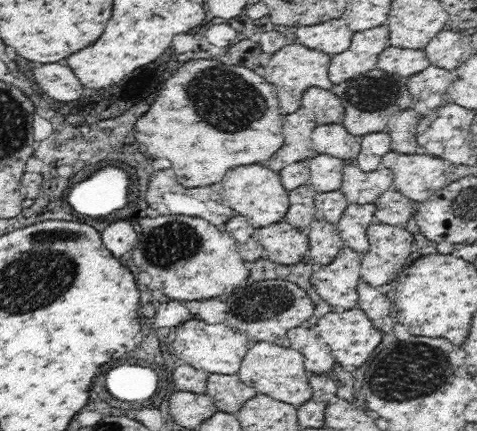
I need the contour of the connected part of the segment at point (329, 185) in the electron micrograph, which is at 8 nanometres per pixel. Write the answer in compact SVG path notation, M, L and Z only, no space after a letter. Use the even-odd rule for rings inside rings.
M318 154L308 162L310 167L310 184L316 193L327 193L341 189L344 178L342 159L329 154Z

